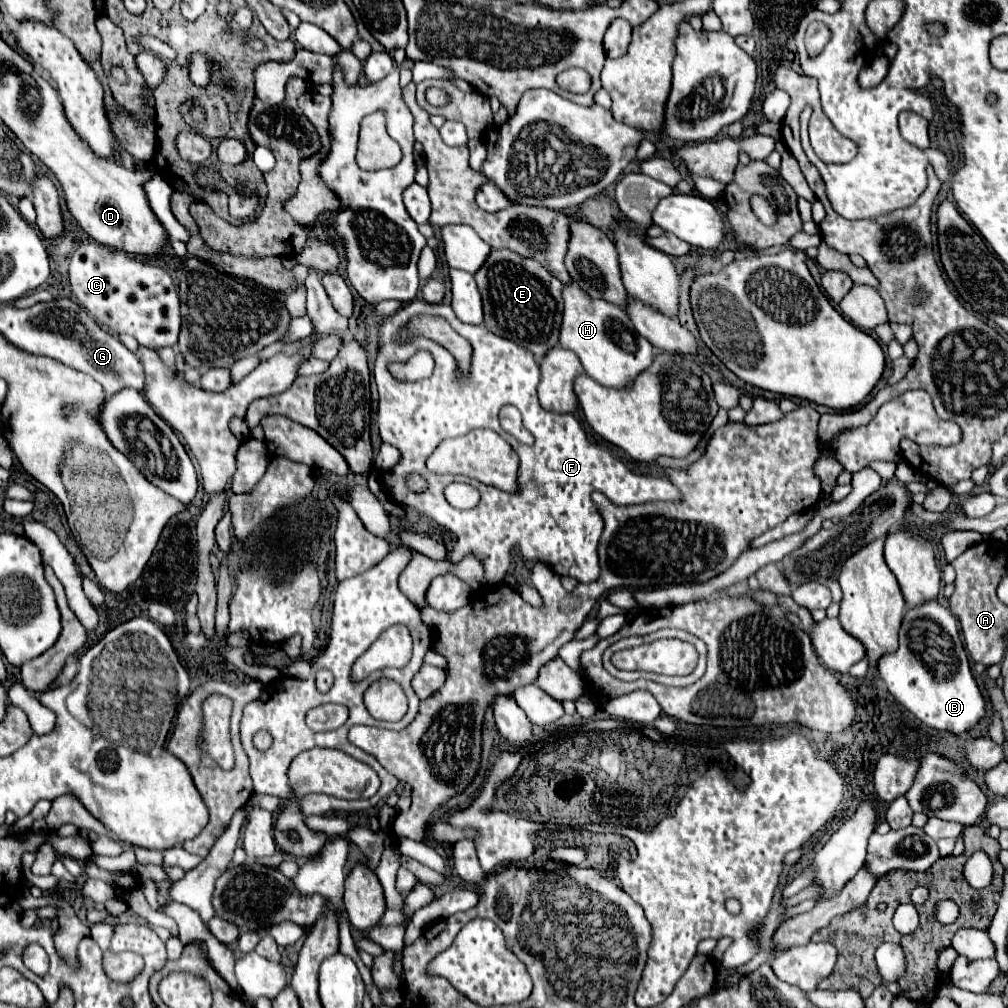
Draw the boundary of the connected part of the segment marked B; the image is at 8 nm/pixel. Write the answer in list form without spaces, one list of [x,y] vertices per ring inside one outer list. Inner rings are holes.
[[[937,599],[907,609],[903,617],[903,625],[899,629],[899,647],[897,651],[887,653],[877,661],[877,677],[885,683],[887,691],[907,711],[911,711],[921,723],[925,723],[931,729],[963,735],[969,729],[973,729],[981,717],[985,717],[985,699],[971,675],[969,659],[957,631],[957,619],[953,617],[951,609],[941,605]]]

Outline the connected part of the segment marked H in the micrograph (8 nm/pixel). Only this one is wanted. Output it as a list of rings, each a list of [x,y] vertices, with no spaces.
[[[567,283],[563,287],[563,325],[559,331],[559,343],[573,351],[585,373],[593,377],[599,385],[605,387],[621,387],[627,385],[635,373],[641,373],[651,365],[653,359],[653,345],[635,333],[635,327],[631,325],[631,319],[627,313],[603,299],[589,297],[579,285]]]

